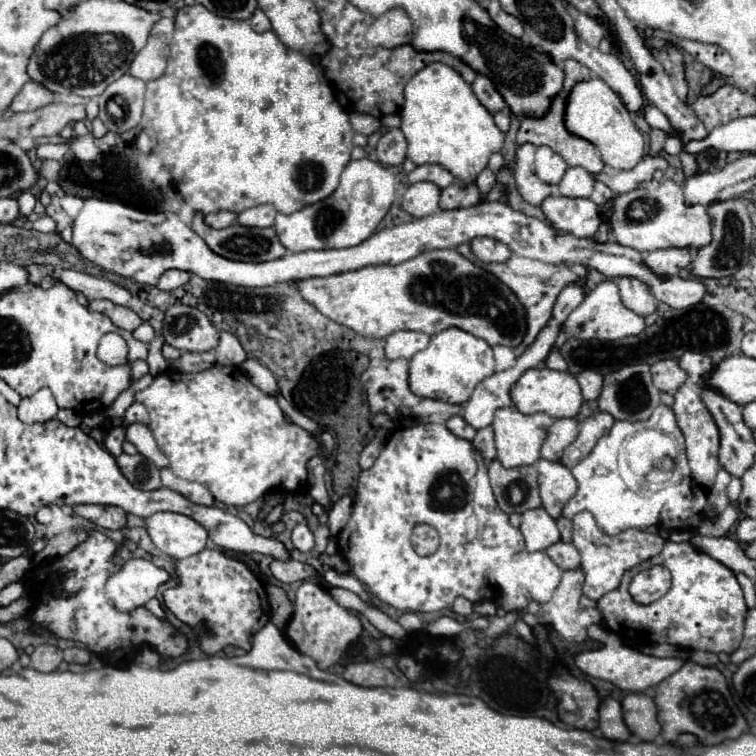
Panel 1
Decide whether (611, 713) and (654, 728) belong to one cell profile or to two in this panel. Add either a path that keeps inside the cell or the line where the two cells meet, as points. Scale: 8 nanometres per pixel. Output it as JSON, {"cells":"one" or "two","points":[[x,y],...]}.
{"cells":"two","points":[[620,699],[623,719],[626,723],[626,726],[628,727],[631,738]]}

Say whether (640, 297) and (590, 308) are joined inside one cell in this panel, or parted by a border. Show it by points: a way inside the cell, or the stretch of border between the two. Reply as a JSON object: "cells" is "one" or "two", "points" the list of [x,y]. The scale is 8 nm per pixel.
{"cells":"two","points":[[615,279],[624,306],[632,310],[632,312],[636,312],[636,314],[642,316]]}

